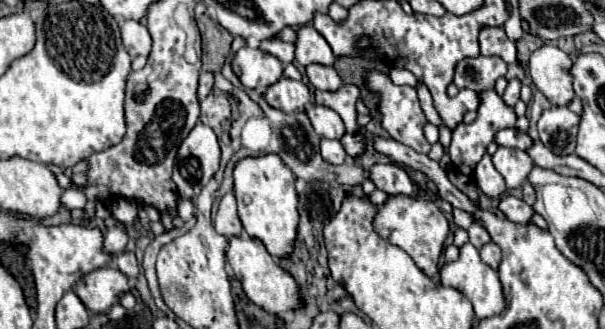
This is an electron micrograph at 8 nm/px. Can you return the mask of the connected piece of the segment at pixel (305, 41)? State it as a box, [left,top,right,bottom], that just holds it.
[296,25,336,67]

